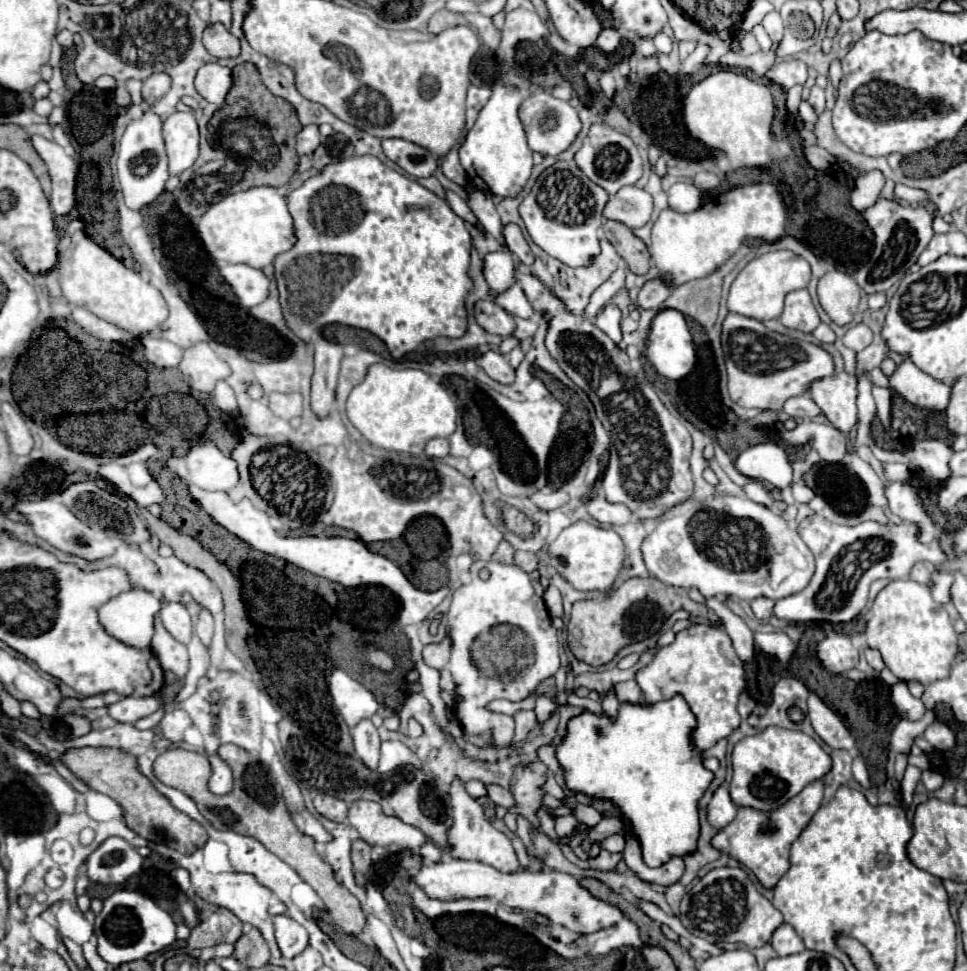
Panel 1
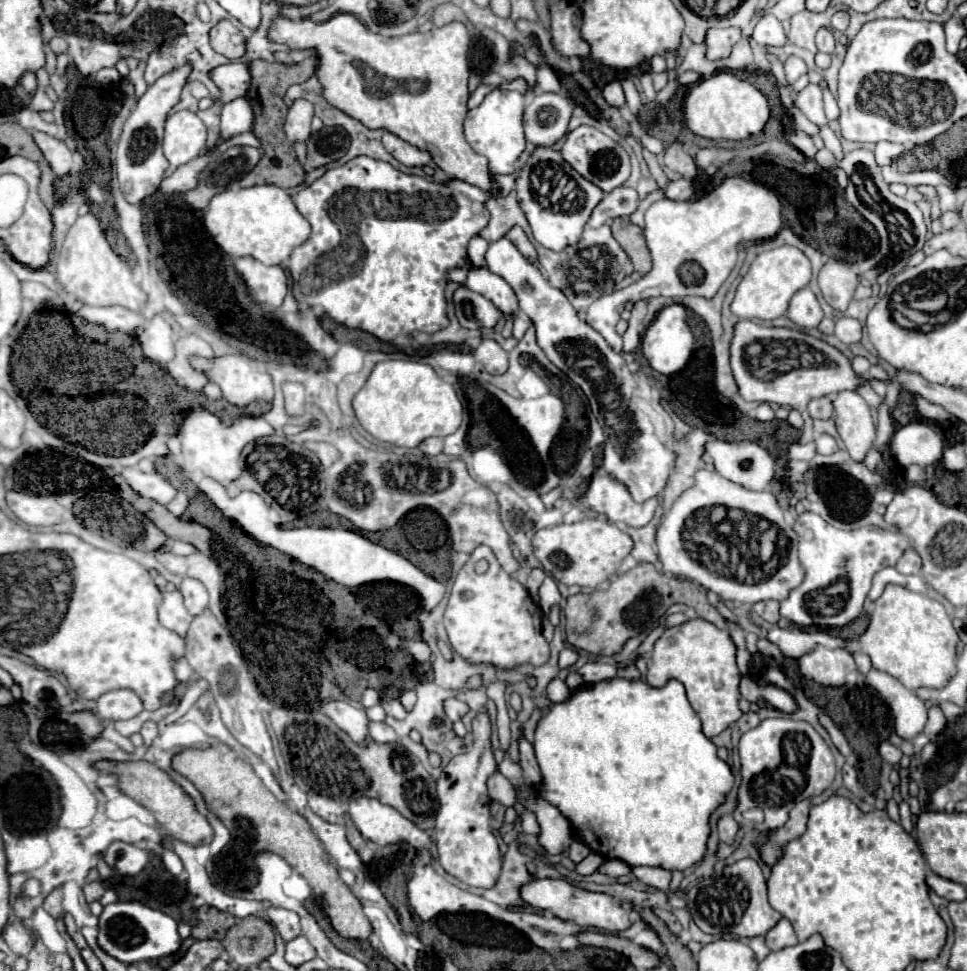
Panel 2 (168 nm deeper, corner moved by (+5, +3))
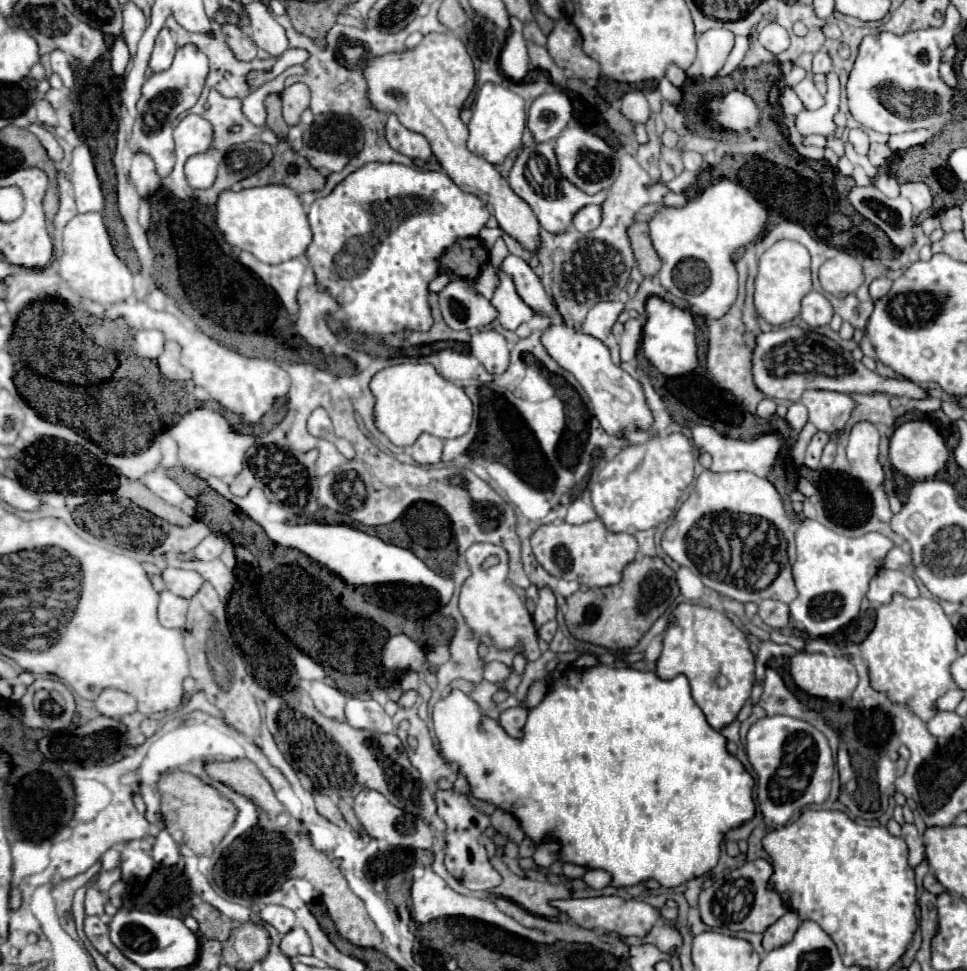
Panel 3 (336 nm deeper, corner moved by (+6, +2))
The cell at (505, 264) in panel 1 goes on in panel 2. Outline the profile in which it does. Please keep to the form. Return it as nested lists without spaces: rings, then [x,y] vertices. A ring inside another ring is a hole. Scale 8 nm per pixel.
[[[473,236],[469,246],[467,246],[467,254],[471,256],[471,262],[475,266],[487,266],[485,264],[485,252],[487,252],[487,240],[483,240],[481,236]]]

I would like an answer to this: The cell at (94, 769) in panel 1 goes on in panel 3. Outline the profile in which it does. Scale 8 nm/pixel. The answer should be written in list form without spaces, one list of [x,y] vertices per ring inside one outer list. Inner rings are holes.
[[[182,771],[162,773],[158,779],[158,793],[166,831],[176,841],[184,841],[184,845],[188,845],[196,855],[212,855],[214,847],[222,841],[230,825],[234,823],[236,817],[234,805],[222,799],[218,791],[202,783],[198,777]]]

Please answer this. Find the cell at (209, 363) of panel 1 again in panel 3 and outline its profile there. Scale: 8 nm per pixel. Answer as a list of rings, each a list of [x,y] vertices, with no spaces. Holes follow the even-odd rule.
[[[174,341],[166,343],[166,351],[158,357],[158,367],[170,381],[188,381],[192,377],[192,373],[180,365],[180,345]]]

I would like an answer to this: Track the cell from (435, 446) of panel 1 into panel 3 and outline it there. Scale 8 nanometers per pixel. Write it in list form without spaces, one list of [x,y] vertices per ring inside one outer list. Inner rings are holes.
[[[422,433],[416,439],[416,443],[410,447],[410,455],[420,465],[436,465],[440,463],[440,457],[442,457],[442,445],[444,445],[442,439]]]

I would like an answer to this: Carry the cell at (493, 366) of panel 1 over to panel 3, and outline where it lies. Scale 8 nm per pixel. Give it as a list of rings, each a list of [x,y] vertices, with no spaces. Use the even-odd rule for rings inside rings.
[[[488,329],[474,333],[470,341],[470,349],[472,355],[486,367],[488,373],[500,375],[508,369],[508,359],[510,359],[508,343],[500,333]]]

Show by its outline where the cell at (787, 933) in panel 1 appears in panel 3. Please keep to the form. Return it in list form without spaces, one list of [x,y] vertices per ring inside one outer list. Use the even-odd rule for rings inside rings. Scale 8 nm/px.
[[[788,911],[784,917],[780,917],[774,925],[770,925],[764,931],[764,941],[762,941],[764,949],[772,951],[772,949],[778,949],[782,945],[788,945],[794,939],[798,927],[800,927],[800,923],[798,923],[796,913]]]

